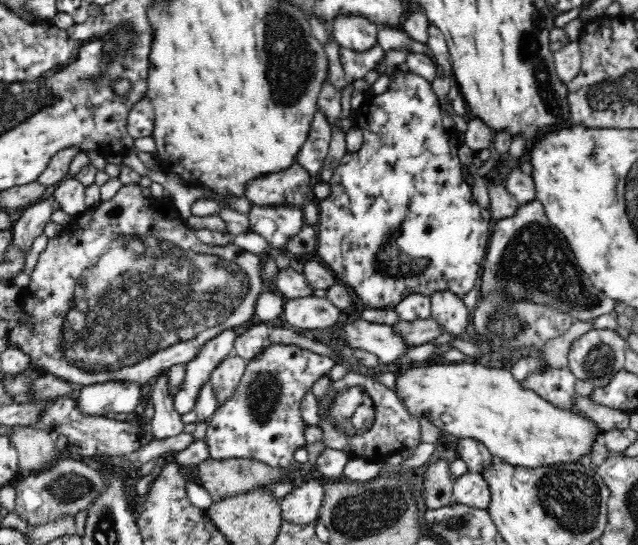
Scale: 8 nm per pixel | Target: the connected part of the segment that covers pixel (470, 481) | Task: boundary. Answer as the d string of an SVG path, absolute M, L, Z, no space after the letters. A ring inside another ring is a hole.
M467 472L454 479L455 502L487 510L491 496L490 489L481 473Z

